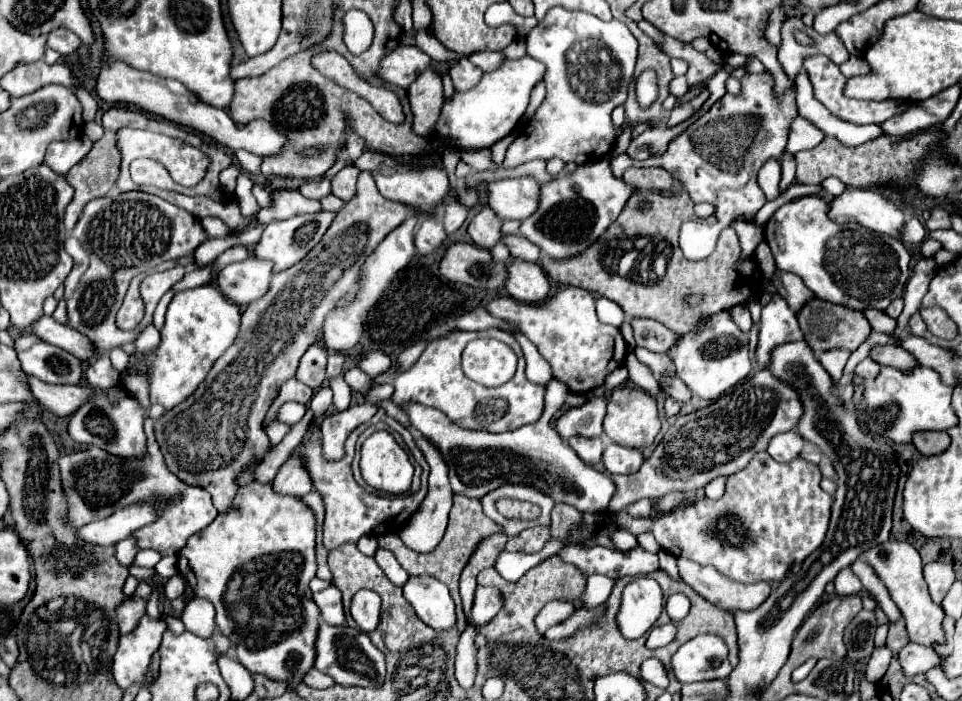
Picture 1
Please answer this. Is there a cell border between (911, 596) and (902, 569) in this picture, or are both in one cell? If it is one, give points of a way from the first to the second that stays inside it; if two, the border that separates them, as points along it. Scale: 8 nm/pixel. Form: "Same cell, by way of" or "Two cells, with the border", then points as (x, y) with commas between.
Same cell, by way of (909, 582)

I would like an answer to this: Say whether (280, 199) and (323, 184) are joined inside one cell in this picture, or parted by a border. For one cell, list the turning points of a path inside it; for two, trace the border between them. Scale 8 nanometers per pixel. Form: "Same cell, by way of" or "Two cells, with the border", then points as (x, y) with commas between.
Two cells, with the border (298, 191), (301, 192), (301, 194), (303, 194), (304, 197), (320, 201)

